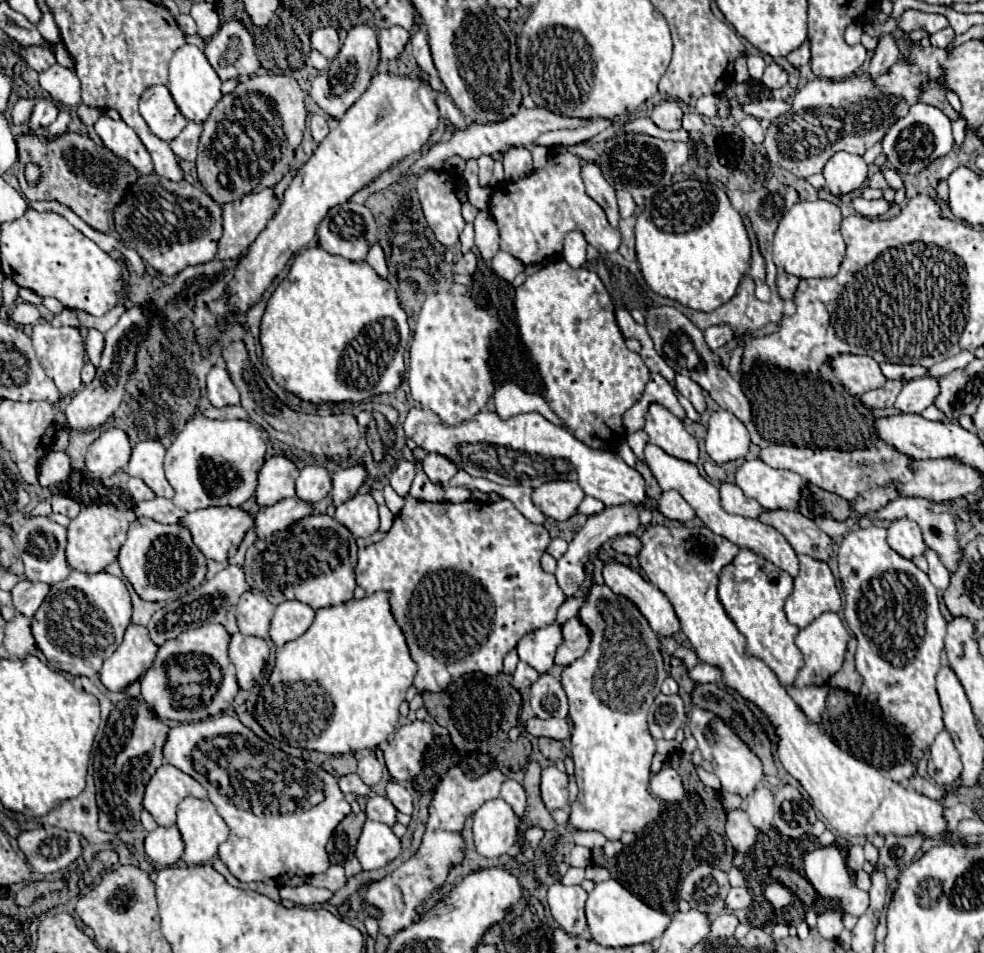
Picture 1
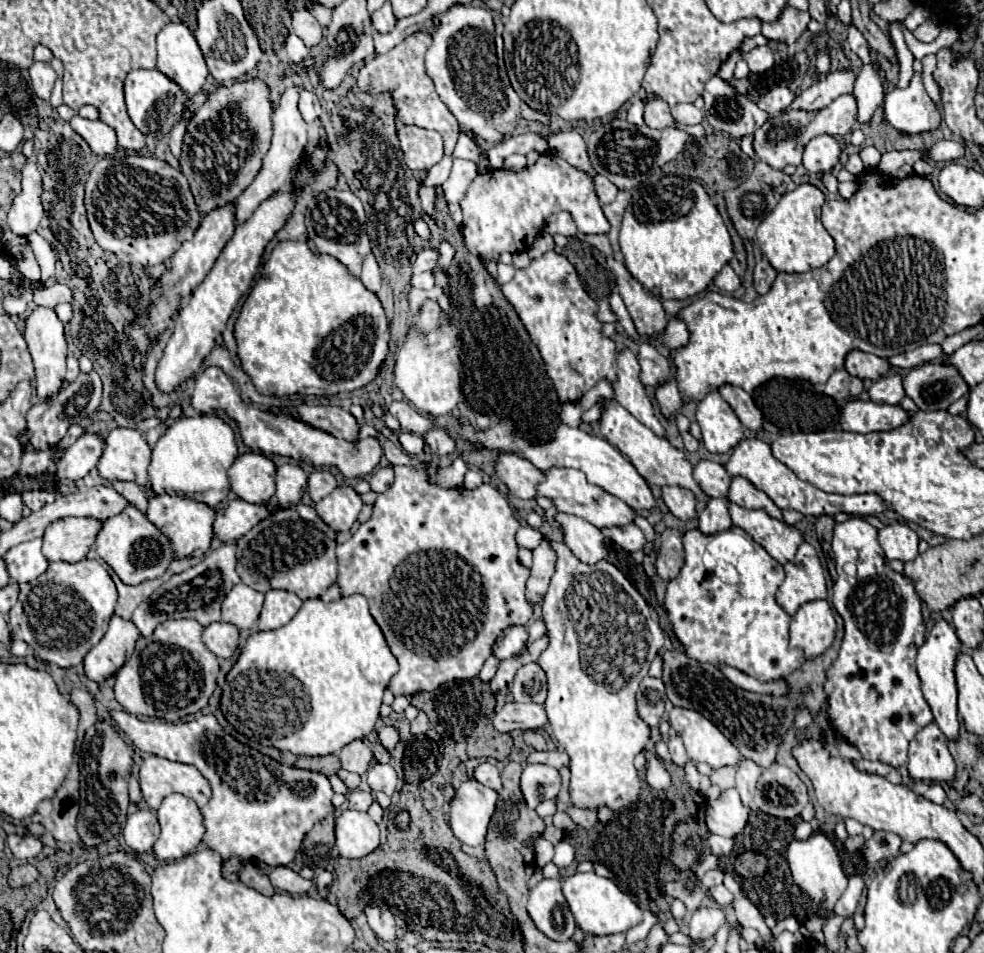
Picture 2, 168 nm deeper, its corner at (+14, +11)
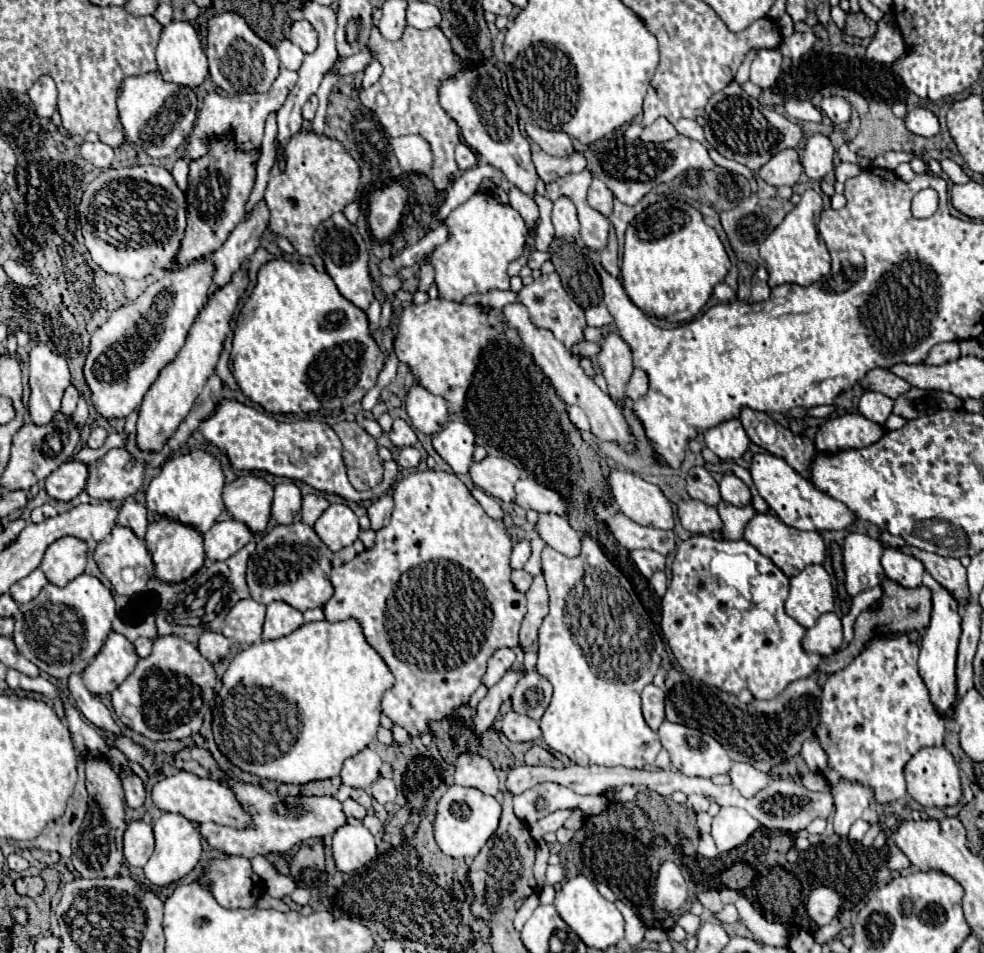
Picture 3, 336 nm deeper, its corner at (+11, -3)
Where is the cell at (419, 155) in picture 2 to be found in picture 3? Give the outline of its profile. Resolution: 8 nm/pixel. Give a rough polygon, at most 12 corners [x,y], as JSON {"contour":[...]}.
{"contour":[[420,135],[392,139],[406,175],[432,171],[432,149]]}

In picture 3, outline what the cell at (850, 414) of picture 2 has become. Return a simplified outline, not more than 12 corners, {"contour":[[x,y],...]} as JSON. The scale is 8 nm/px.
{"contour":[[846,413],[820,427],[822,453],[880,441],[884,425]]}

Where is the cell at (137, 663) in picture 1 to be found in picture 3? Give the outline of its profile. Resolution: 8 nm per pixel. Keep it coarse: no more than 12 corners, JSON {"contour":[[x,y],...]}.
{"contour":[[112,631],[84,669],[92,695],[112,693],[134,671],[132,641]]}

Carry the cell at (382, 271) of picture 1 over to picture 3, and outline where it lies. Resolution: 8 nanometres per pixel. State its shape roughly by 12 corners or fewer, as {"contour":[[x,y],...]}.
{"contour":[[378,299],[370,303],[368,319],[370,329],[376,331],[380,325],[380,305]]}

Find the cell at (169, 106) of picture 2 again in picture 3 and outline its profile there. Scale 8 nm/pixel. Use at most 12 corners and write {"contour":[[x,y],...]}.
{"contour":[[158,71],[126,77],[128,143],[172,155],[196,123],[196,93]]}

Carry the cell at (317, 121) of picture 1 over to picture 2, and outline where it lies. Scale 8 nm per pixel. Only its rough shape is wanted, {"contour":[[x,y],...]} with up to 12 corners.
{"contour":[[301,91],[299,111],[307,123],[321,115],[319,99],[313,91]]}

